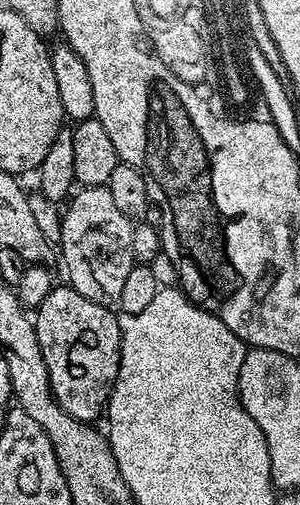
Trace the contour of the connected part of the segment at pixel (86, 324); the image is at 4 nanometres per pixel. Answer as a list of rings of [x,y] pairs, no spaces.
[[[68,285],[54,286],[47,293],[43,302],[35,307],[35,326],[39,337],[39,349],[43,353],[43,361],[47,365],[49,384],[57,404],[68,415],[84,423],[93,423],[97,418],[106,414],[109,405],[109,395],[119,373],[121,364],[121,320],[116,314],[112,315],[110,308],[103,303],[96,303],[83,293],[79,293]]]

